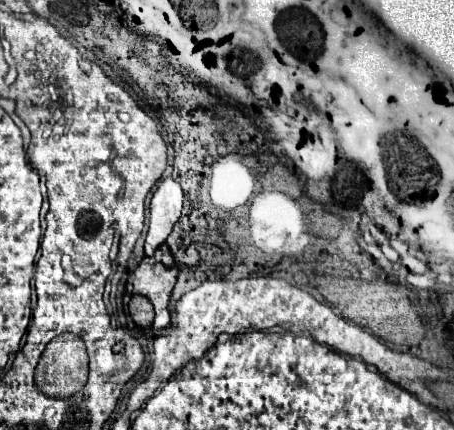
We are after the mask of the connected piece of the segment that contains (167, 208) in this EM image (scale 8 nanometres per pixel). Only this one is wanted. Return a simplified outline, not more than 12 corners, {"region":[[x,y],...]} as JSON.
{"region":[[171,177],[151,197],[145,255],[165,243],[183,209],[183,191]]}

